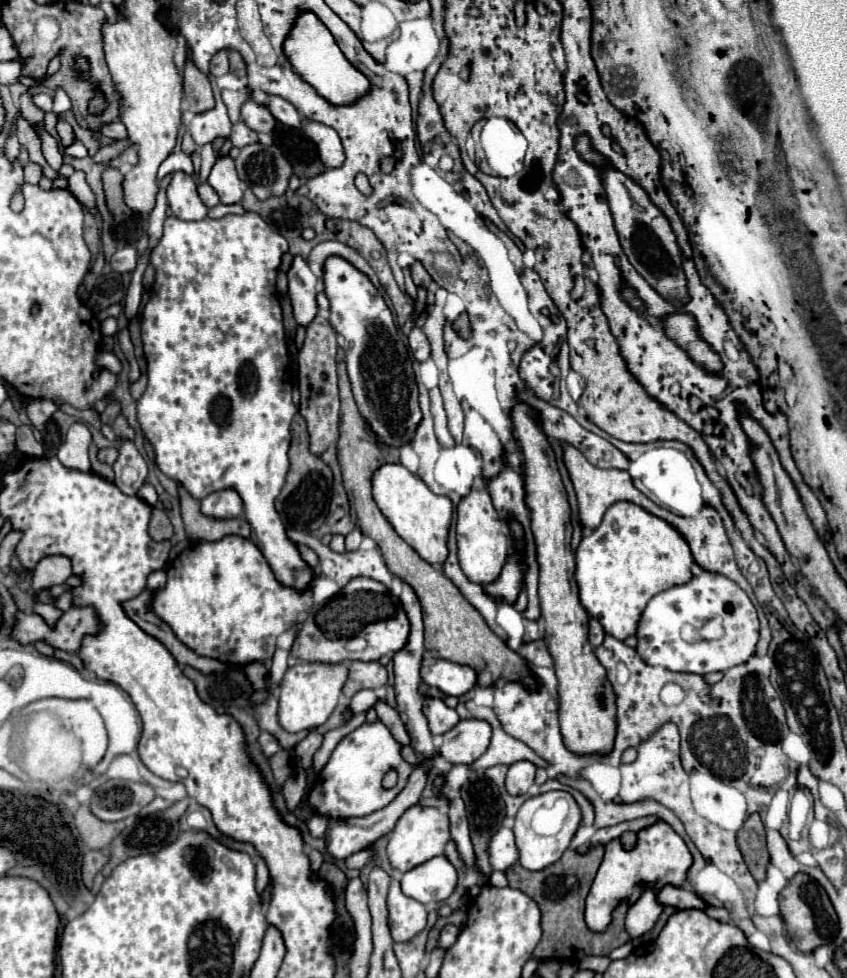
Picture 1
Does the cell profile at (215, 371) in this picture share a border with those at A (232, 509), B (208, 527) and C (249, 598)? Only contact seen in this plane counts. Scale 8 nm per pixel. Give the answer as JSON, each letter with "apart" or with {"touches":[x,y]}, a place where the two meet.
{"A":{"touches":[225,489]},"B":{"touches":[188,491]},"C":{"touches":[273,571]}}

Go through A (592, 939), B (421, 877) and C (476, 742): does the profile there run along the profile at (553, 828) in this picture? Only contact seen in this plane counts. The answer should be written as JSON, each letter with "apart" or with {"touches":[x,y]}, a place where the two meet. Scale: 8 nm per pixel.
{"A":{"touches":[545,867]},"B":"apart","C":"apart"}

